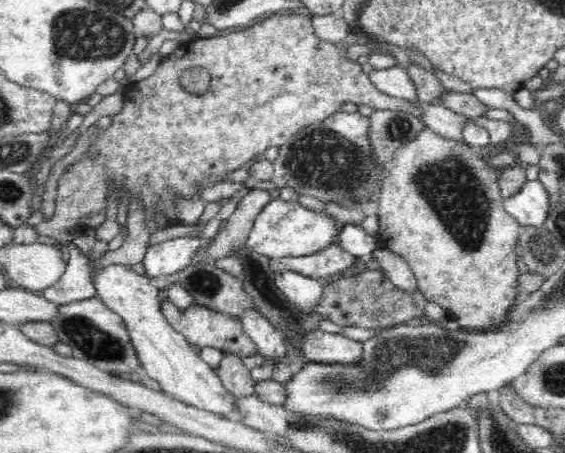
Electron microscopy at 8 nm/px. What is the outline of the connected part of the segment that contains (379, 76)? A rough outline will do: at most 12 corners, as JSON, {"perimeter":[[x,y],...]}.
{"perimeter":[[404,68],[369,72],[372,86],[385,95],[417,99]]}

